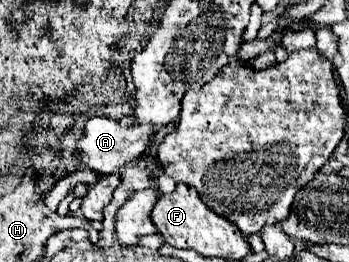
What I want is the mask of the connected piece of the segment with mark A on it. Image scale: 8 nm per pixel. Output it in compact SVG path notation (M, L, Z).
M104 116L90 118L86 124L84 136L78 140L80 162L86 168L96 170L100 174L114 174L116 170L124 168L124 164L132 164L146 152L152 132L154 132L154 126L150 126L150 124L122 126L118 120L112 120L112 118L104 118Z

